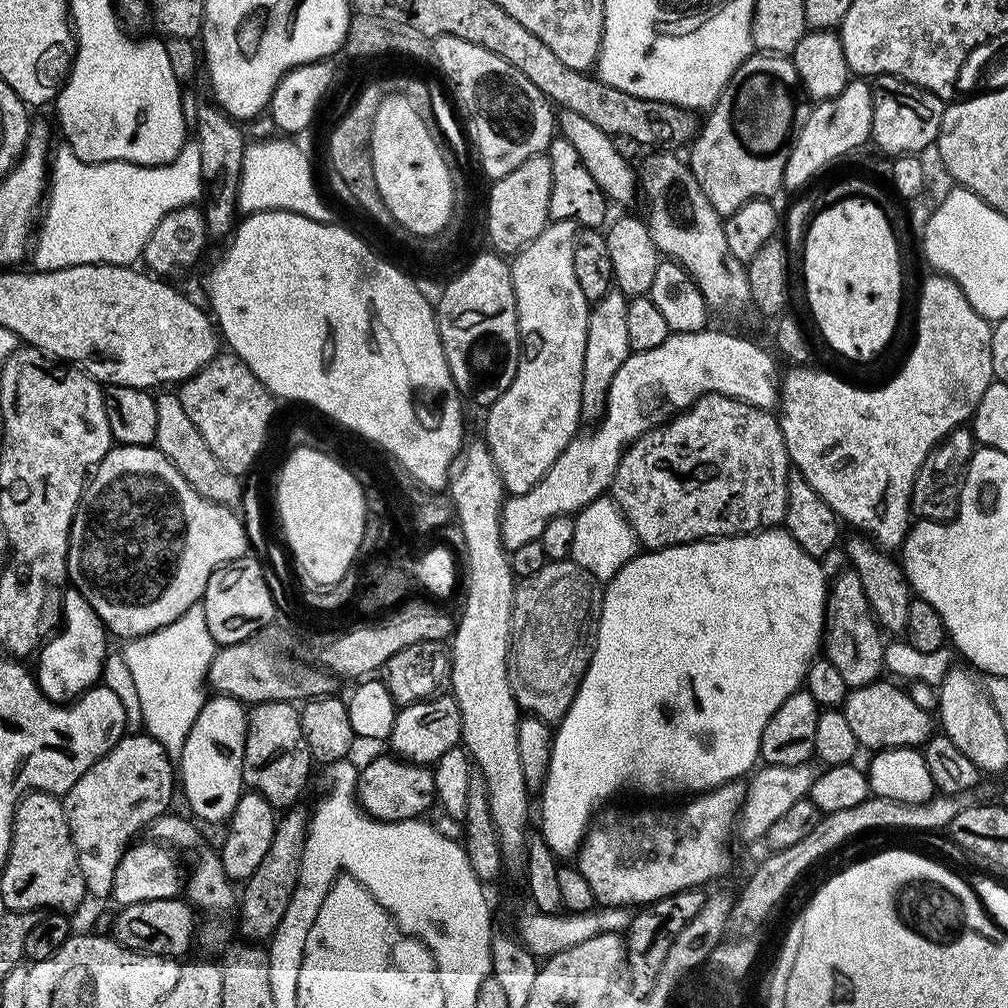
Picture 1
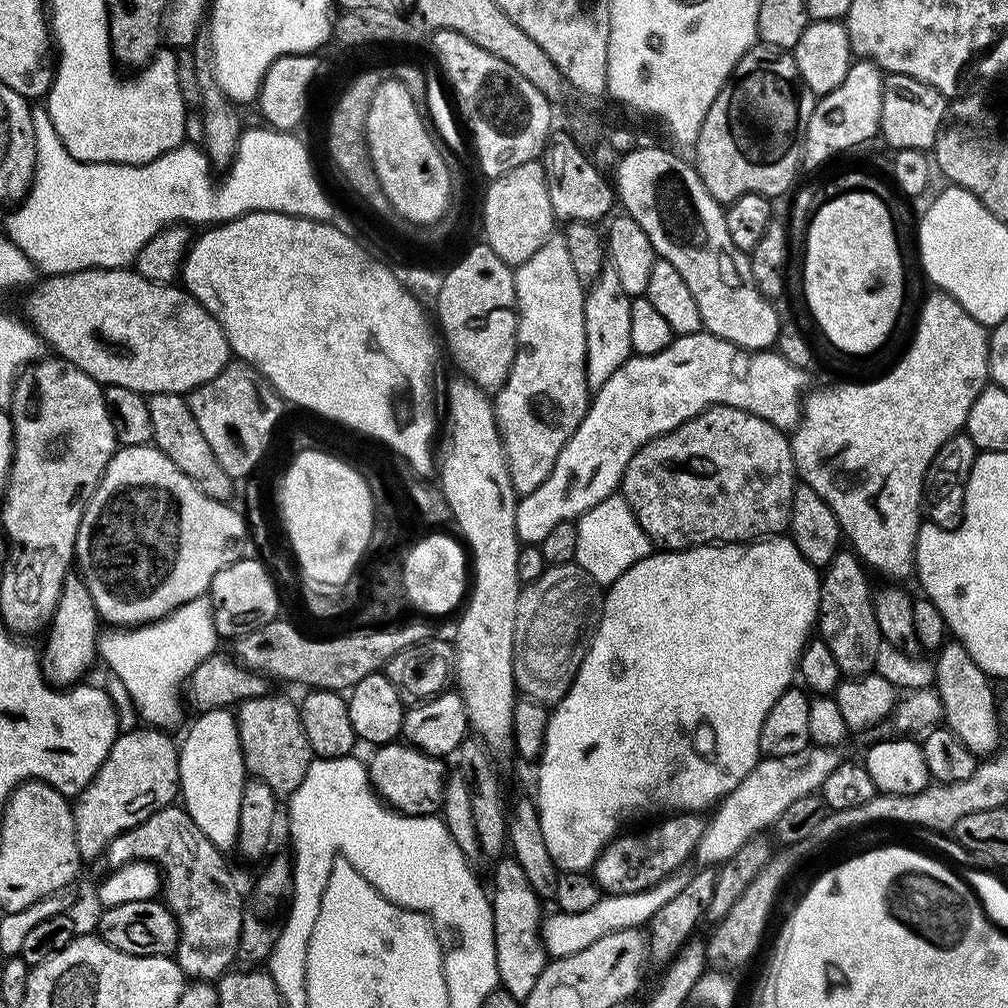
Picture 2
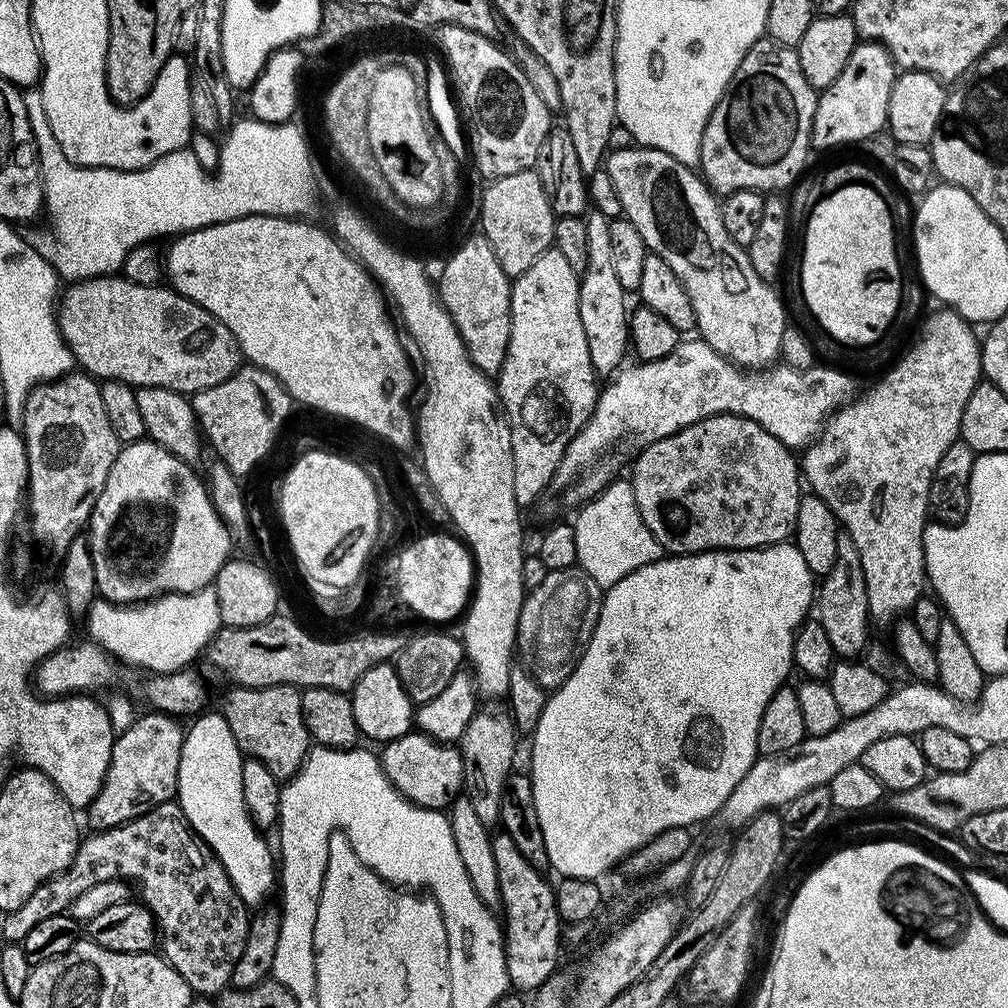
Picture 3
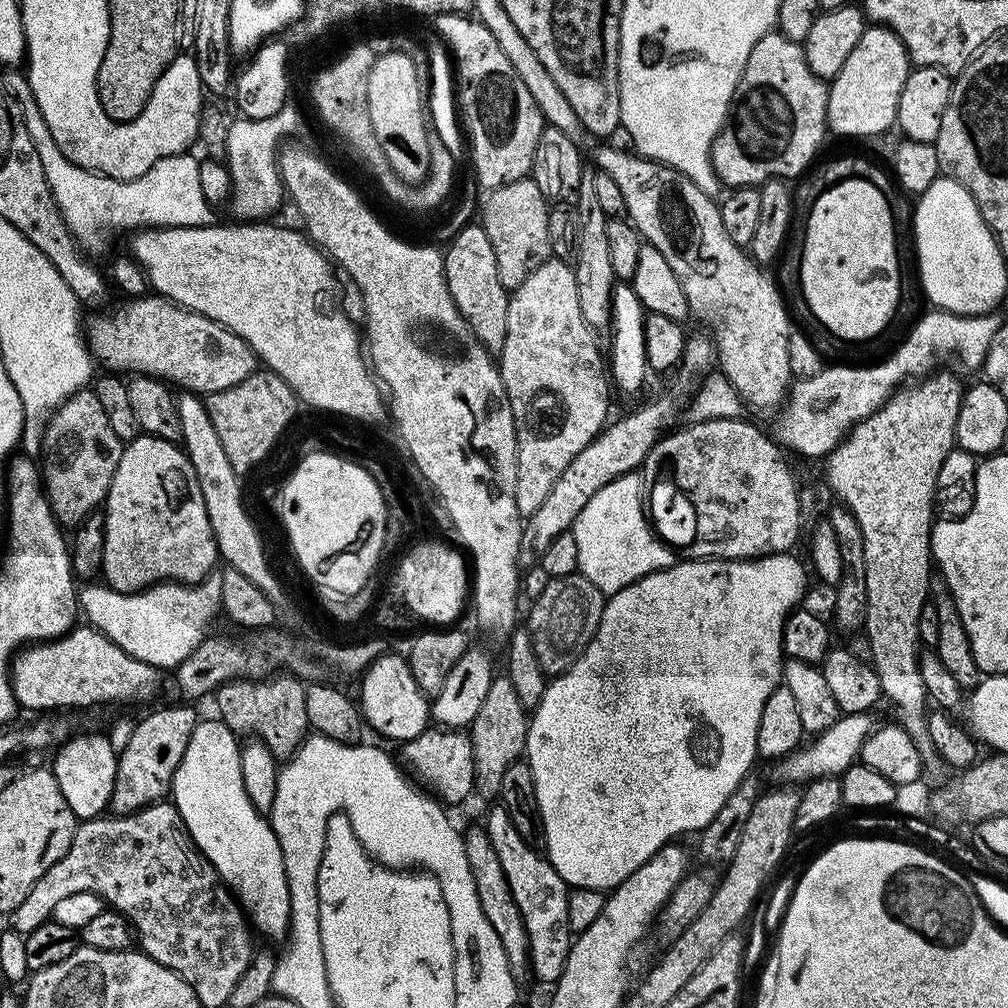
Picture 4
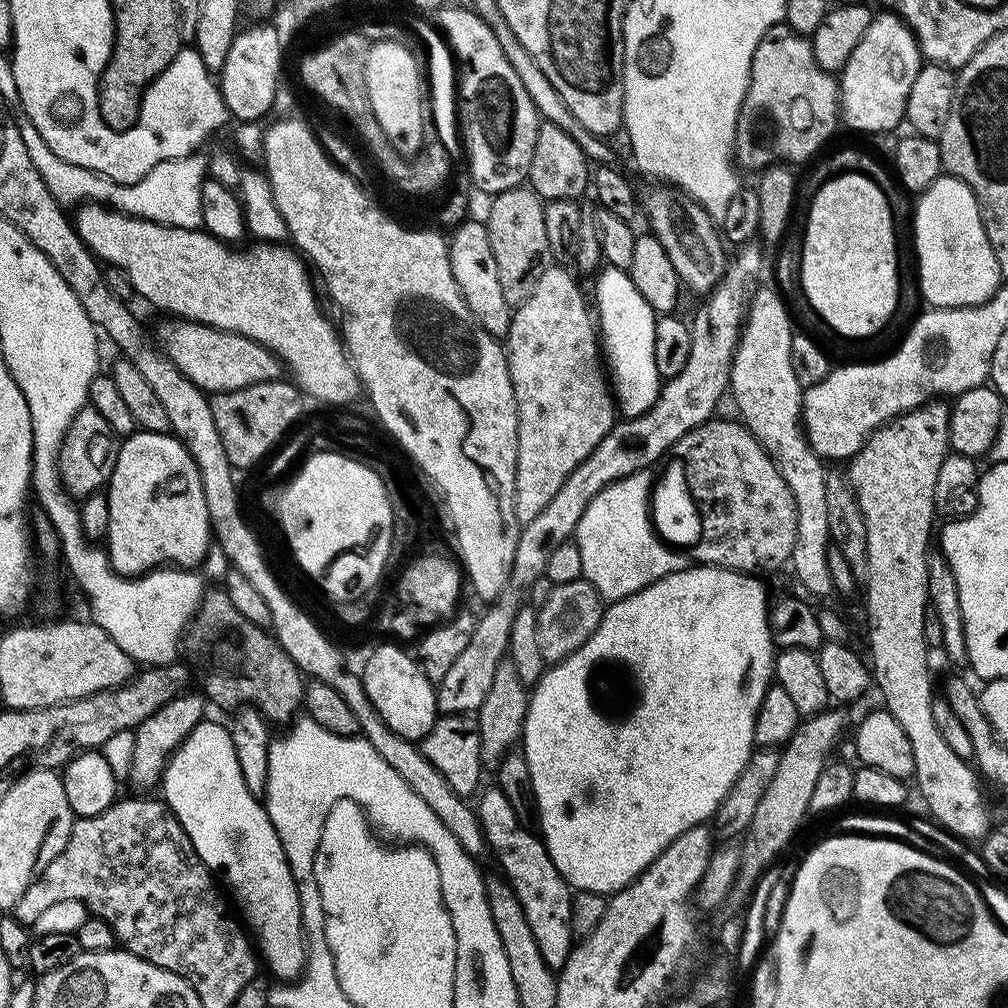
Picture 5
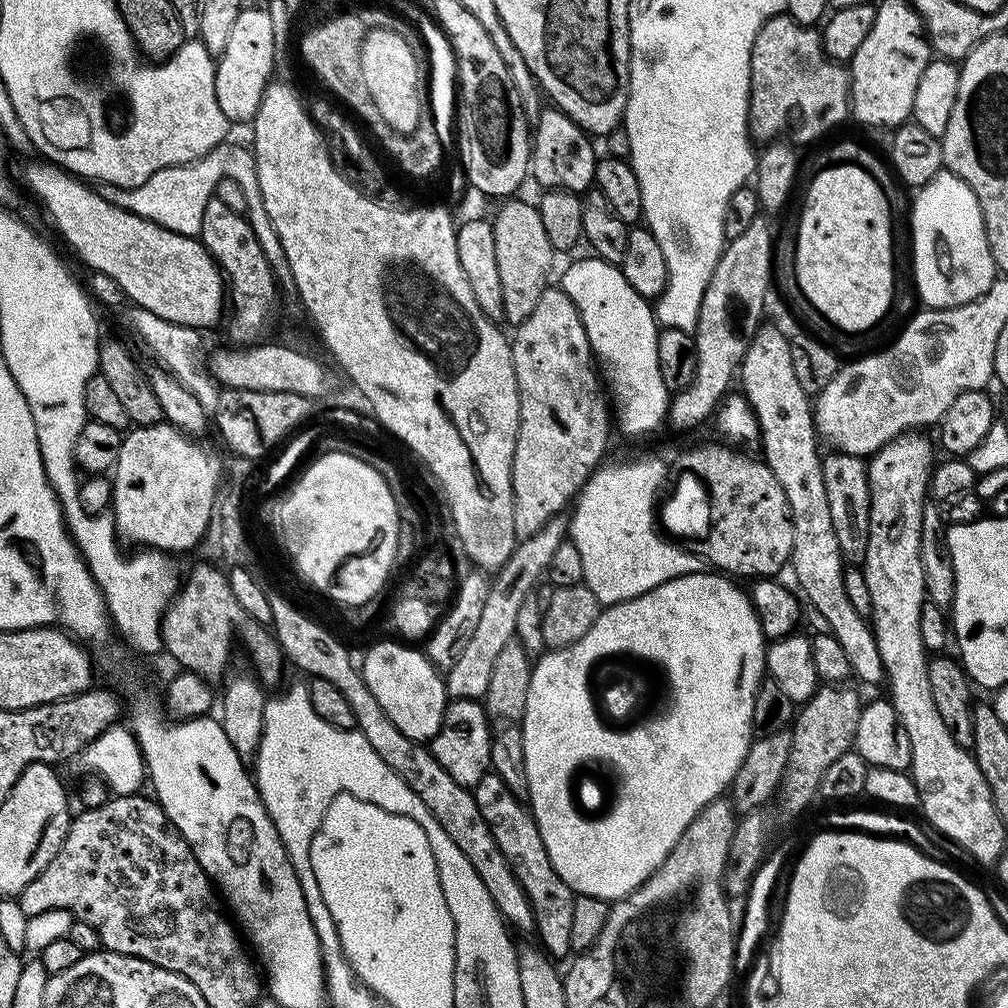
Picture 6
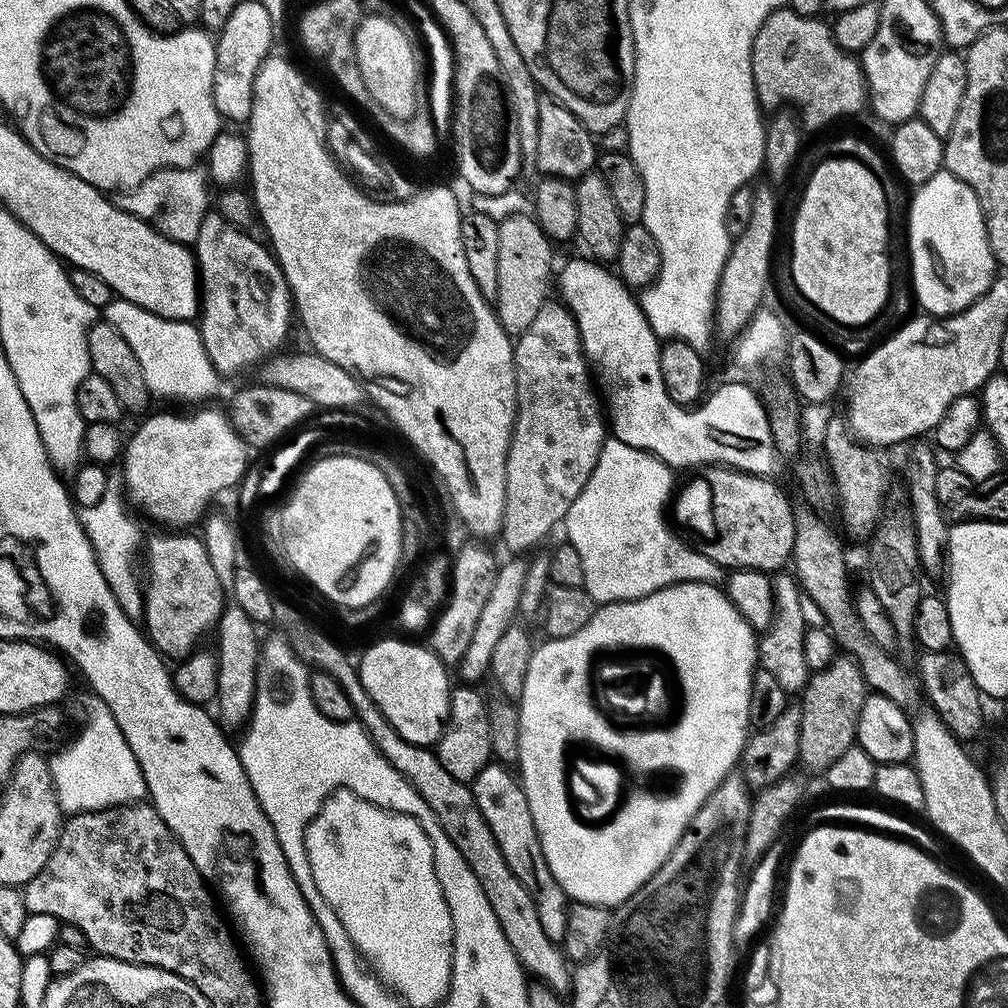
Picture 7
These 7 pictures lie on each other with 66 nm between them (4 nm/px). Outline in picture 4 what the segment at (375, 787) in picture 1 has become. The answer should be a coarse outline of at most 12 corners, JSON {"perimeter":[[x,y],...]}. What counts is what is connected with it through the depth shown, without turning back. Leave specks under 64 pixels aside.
{"perimeter":[[429,726],[399,759],[445,805],[476,787],[471,735]]}

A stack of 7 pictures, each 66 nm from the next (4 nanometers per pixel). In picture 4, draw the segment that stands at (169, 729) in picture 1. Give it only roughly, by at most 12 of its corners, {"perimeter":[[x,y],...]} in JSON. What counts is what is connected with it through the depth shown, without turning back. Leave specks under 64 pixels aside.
{"perimeter":[[222,571],[196,584],[79,589],[87,623],[175,669],[221,611]]}

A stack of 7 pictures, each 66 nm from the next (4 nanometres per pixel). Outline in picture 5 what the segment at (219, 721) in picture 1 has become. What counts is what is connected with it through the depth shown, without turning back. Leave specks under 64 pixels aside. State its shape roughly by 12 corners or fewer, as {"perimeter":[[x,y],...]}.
{"perimeter":[[200,723],[162,799],[259,959],[306,959],[298,886],[228,728]]}

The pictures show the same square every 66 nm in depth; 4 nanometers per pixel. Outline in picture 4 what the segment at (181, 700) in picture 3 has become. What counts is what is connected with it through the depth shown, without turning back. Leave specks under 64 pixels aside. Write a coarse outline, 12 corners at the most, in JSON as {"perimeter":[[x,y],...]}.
{"perimeter":[[91,626],[13,656],[32,714],[150,700],[161,669]]}

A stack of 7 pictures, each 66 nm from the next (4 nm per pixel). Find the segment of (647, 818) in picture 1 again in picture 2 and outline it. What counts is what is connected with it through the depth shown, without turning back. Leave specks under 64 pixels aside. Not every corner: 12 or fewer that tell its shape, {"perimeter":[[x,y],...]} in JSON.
{"perimeter":[[700,814],[617,835],[594,865],[601,893],[646,890],[693,859]]}

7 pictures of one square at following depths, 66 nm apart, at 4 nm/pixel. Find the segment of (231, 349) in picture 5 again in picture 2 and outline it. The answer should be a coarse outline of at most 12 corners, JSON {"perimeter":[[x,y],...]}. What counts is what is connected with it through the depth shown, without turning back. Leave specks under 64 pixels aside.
{"perimeter":[[131,267],[41,279],[23,312],[102,386],[187,394],[230,362],[188,291]]}

